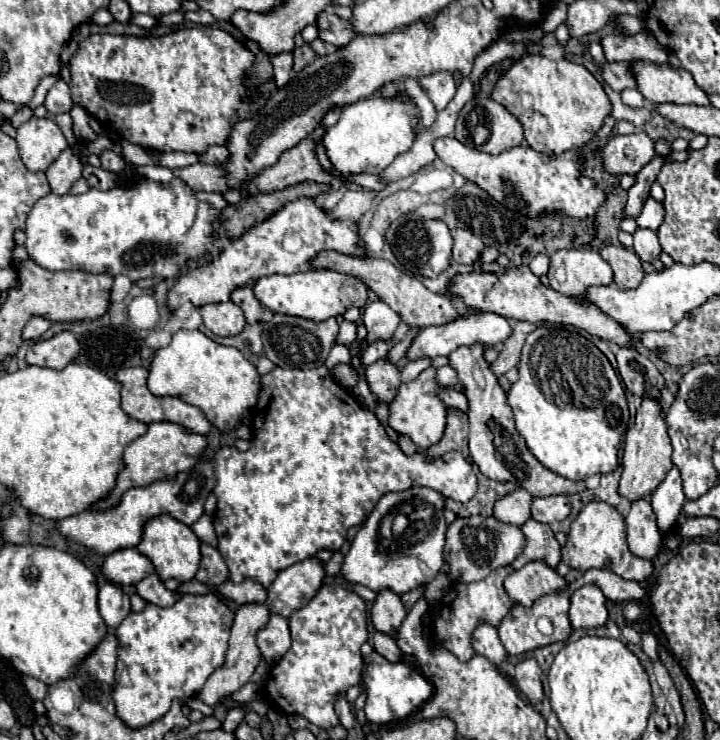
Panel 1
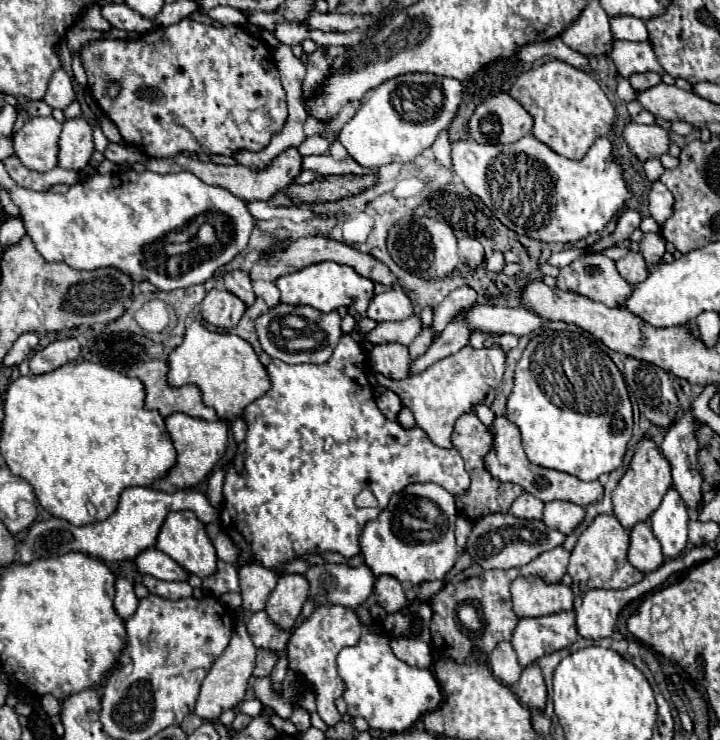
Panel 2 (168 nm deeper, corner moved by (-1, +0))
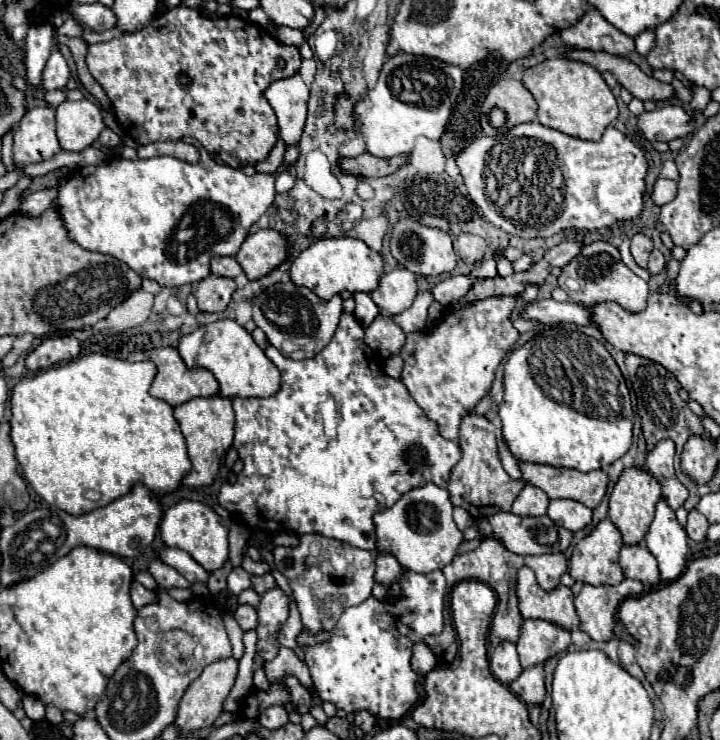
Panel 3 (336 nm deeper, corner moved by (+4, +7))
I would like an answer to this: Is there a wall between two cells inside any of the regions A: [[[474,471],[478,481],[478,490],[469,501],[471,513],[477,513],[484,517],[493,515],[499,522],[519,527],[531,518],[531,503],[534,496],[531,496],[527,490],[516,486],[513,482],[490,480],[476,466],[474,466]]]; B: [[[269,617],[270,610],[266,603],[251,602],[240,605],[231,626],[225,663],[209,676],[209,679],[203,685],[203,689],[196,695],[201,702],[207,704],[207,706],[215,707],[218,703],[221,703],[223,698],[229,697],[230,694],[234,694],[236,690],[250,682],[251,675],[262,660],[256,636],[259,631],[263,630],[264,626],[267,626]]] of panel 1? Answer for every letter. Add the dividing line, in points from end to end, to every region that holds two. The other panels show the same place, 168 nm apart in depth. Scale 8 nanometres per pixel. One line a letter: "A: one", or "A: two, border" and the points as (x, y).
A: two, border (518, 487), (505, 493), (492, 505), (492, 514)
B: one

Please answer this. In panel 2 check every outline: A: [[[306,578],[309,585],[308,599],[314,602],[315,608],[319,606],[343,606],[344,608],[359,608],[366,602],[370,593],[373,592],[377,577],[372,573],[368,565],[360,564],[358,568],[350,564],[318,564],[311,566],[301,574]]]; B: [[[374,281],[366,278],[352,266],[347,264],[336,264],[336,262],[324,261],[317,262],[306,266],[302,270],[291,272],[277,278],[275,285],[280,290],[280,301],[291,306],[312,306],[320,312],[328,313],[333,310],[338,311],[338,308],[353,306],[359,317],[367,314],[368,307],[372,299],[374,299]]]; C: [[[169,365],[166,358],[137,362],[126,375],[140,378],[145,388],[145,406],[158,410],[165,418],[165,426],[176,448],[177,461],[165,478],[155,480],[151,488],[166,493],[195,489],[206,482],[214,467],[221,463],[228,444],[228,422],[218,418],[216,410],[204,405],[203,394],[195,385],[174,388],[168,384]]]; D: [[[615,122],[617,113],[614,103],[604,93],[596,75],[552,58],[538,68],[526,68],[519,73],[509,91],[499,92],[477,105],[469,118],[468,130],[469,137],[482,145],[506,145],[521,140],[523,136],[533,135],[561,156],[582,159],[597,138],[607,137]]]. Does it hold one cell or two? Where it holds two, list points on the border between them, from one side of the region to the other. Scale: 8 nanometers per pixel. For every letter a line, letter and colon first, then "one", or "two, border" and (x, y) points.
A: one
B: one
C: two, border (217, 418), (209, 421), (183, 411), (175, 411), (165, 419)
D: two, border (509, 91), (531, 115), (533, 119), (531, 134)

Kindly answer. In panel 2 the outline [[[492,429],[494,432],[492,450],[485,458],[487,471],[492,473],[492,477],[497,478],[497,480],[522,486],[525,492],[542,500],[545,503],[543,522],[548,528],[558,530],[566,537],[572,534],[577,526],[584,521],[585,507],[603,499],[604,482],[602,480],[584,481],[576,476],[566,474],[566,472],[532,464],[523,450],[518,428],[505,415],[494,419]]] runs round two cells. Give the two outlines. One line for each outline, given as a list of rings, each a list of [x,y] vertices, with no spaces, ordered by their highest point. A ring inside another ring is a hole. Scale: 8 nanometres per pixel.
[[[505,415],[494,419],[492,429],[494,432],[492,450],[485,458],[485,466],[487,466],[487,471],[492,473],[492,477],[501,482],[511,482],[511,484],[522,486],[525,492],[529,492],[544,503],[554,500],[568,501],[585,508],[603,499],[604,482],[602,480],[584,481],[566,472],[532,464],[523,450],[518,428]]]
[[[554,500],[544,505],[543,522],[551,528],[558,530],[566,537],[584,521],[585,508],[568,501]]]

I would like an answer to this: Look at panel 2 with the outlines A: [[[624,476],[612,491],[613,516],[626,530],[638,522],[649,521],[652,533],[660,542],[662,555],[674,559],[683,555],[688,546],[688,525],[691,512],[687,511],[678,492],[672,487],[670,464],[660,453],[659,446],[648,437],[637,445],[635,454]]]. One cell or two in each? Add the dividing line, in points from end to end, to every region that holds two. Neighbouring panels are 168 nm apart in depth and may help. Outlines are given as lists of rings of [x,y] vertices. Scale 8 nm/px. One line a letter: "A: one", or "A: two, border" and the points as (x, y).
A: two, border (670, 486), (661, 502), (649, 516), (649, 520)

